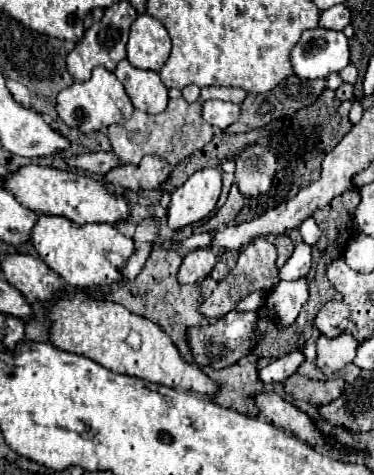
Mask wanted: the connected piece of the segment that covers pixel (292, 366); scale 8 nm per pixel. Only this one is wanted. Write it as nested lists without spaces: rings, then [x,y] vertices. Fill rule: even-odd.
[[[301,350],[291,352],[291,354],[287,354],[287,356],[283,356],[283,358],[273,360],[271,364],[263,366],[263,368],[259,370],[259,378],[261,378],[263,384],[285,382],[285,380],[299,368],[301,362],[303,362],[303,354],[301,354]]]

